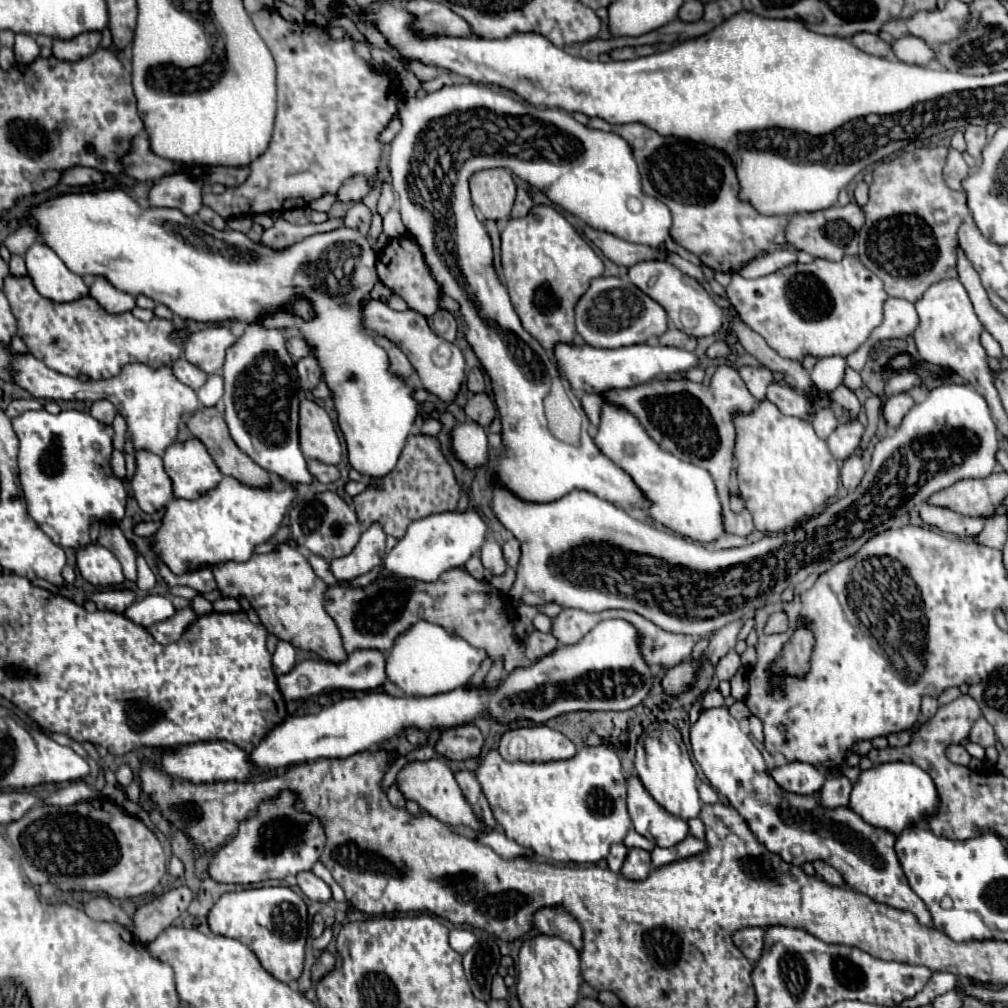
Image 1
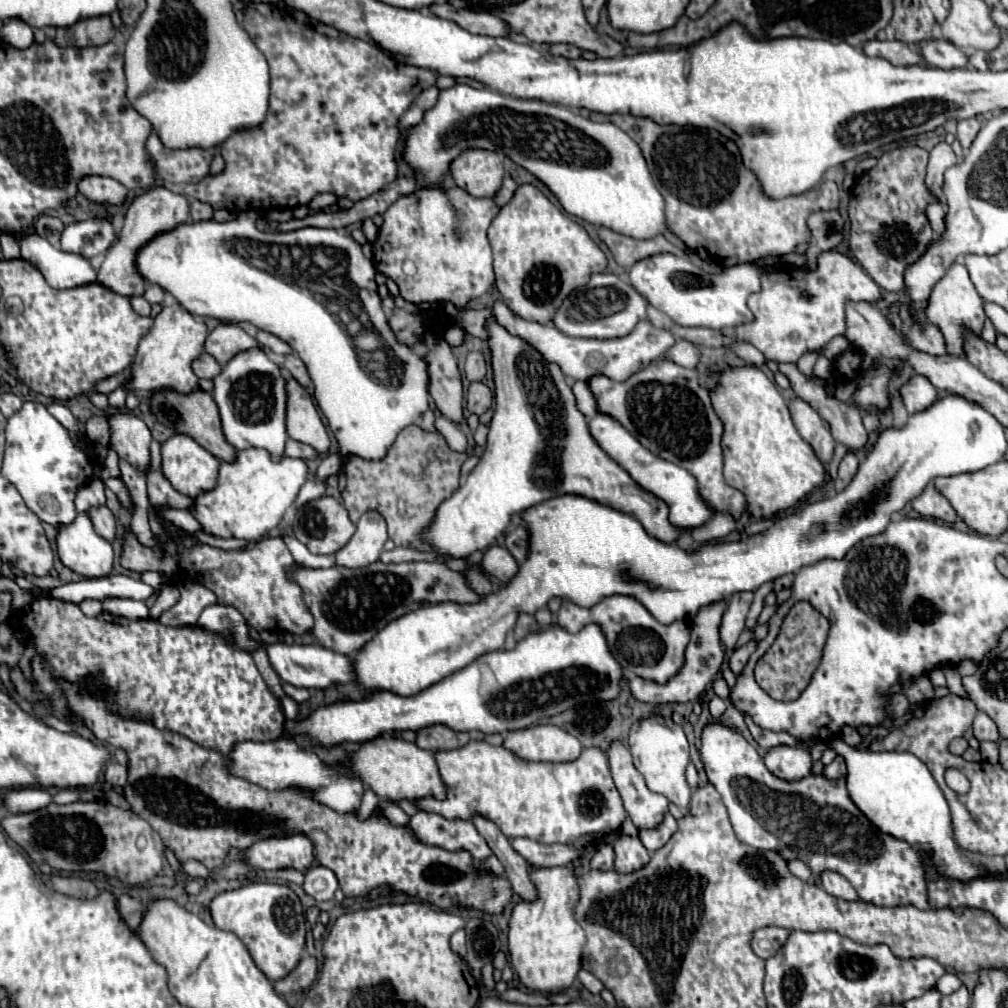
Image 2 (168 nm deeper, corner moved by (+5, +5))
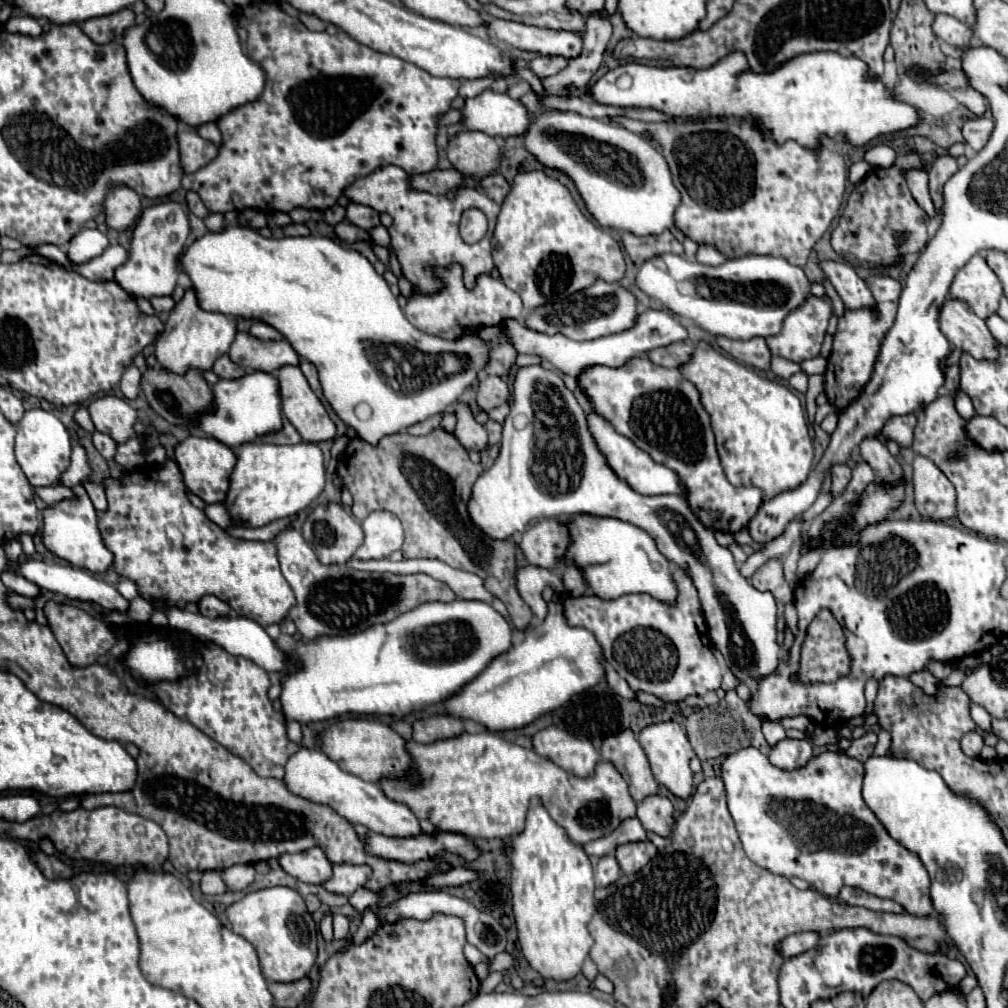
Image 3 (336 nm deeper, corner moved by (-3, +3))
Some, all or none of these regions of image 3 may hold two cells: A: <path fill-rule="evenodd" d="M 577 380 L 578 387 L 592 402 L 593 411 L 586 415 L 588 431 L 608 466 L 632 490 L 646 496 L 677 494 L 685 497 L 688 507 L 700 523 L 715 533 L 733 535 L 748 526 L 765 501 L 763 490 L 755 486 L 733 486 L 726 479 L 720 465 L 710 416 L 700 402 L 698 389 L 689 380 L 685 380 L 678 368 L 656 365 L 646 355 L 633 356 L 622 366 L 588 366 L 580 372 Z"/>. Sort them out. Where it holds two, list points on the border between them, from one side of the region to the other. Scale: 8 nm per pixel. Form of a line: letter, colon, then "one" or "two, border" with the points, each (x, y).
A: two, border (592, 411), (601, 415), (656, 462), (669, 467), (679, 478), (684, 496)

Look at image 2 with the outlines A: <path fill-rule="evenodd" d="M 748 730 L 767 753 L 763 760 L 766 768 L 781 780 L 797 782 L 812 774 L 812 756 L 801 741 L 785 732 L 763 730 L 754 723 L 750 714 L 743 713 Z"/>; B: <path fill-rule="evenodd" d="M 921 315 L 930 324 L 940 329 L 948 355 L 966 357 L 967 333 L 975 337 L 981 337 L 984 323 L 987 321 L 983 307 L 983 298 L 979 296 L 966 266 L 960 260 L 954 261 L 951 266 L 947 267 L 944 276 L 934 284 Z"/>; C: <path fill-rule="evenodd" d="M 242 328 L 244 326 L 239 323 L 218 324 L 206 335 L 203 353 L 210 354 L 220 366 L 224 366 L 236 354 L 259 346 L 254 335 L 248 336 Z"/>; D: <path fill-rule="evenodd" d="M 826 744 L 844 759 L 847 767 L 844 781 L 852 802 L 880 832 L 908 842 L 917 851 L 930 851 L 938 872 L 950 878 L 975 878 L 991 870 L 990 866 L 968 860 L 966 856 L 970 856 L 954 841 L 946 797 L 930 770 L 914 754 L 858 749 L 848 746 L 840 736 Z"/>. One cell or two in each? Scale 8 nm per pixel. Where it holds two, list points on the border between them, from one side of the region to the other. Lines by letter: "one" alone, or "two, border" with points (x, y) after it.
A: two, border (766, 751), (776, 745), (800, 747), (806, 751)
B: one
C: one
D: one

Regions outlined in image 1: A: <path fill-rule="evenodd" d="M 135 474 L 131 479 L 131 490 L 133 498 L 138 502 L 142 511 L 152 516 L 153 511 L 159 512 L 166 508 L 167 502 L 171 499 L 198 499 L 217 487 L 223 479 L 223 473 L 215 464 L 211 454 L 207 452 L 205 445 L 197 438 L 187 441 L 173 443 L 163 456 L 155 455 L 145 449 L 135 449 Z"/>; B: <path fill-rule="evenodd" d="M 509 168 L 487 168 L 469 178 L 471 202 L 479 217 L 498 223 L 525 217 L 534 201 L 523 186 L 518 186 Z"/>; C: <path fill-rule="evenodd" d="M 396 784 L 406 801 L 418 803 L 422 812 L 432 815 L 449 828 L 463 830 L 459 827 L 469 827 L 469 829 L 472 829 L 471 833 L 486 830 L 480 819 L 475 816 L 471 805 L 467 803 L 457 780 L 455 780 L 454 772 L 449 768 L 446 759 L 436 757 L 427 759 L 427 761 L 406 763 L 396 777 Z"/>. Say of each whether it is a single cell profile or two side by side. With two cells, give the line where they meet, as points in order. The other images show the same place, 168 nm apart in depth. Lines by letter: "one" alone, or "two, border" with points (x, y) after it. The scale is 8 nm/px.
A: two, border (162, 456), (163, 468), (170, 480), (174, 497)
B: two, border (517, 185), (515, 188), (515, 198), (509, 213), (510, 217)
C: one

